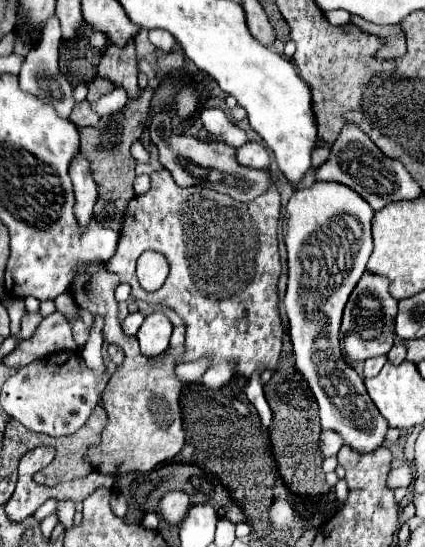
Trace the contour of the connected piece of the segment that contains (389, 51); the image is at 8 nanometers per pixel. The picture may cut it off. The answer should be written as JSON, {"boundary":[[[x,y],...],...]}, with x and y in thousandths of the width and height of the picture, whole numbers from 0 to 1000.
{"boundary":[[[831,31],[826,38],[835,46],[845,46],[854,57],[915,68],[915,79],[882,97],[887,108],[939,108],[939,104],[948,104],[948,97],[953,97],[953,68],[948,68],[948,60],[944,60],[944,53],[934,46],[929,49],[887,49],[887,46],[873,46],[873,42],[854,38],[849,31]]]}

